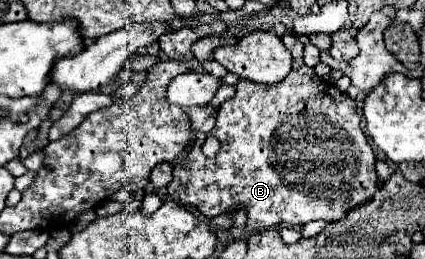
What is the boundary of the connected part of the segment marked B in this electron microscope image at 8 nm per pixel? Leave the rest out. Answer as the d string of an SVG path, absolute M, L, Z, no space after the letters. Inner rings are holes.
M286 33L282 41L294 57L294 67L288 77L282 83L266 87L240 81L236 85L236 97L220 105L216 125L210 131L220 141L218 153L214 157L206 157L202 153L206 135L196 133L196 141L186 155L186 161L182 159L174 165L174 179L166 187L168 195L182 205L188 203L196 207L208 219L226 213L232 205L236 205L238 209L248 209L250 231L262 231L280 223L304 225L316 219L334 223L344 219L350 209L370 201L380 189L374 169L376 157L360 127L356 101L342 93L336 85L320 79L314 69L302 61L304 43L294 33Z

